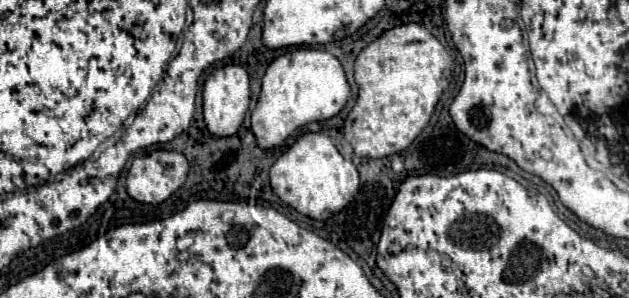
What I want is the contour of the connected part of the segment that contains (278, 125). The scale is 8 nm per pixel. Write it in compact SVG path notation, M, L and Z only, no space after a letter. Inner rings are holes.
M294 49L274 59L262 79L262 93L252 111L252 133L260 149L282 145L296 129L338 115L350 99L350 85L340 61L322 49Z

